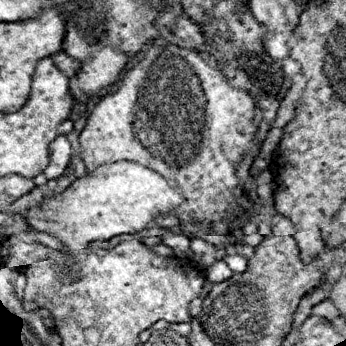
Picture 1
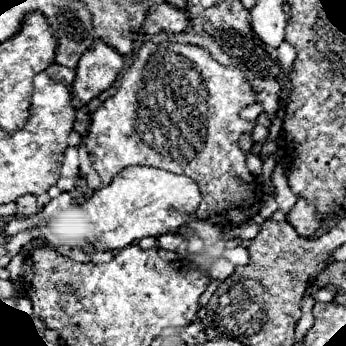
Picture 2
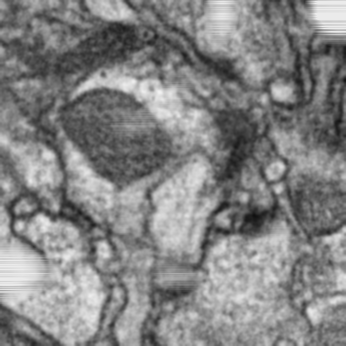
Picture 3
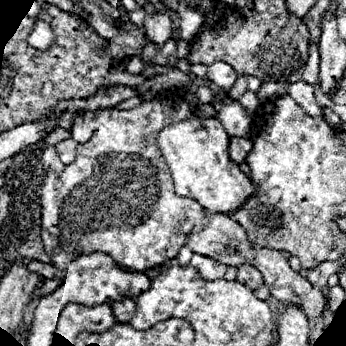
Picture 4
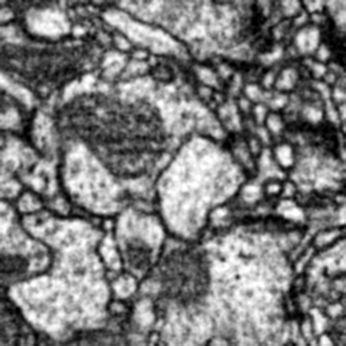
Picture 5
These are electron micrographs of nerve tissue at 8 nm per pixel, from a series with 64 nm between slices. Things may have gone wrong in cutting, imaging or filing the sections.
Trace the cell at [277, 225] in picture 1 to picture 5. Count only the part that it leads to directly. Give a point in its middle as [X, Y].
[290, 77]

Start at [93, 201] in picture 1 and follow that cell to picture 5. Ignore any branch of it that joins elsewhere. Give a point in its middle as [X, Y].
[205, 175]

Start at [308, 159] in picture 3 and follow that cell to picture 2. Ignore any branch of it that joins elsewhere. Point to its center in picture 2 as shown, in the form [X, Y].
[258, 305]

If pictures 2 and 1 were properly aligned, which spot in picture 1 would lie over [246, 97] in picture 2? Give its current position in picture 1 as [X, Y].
[245, 111]

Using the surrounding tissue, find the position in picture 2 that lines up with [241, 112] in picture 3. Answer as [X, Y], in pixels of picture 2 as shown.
[262, 192]

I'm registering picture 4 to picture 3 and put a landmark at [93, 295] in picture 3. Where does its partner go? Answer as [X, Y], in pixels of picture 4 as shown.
[236, 295]

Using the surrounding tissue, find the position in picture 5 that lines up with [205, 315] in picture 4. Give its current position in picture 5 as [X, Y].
[68, 275]

